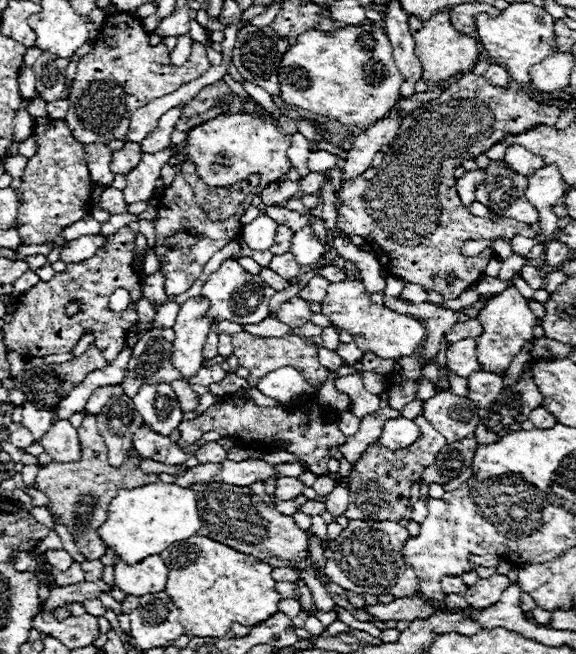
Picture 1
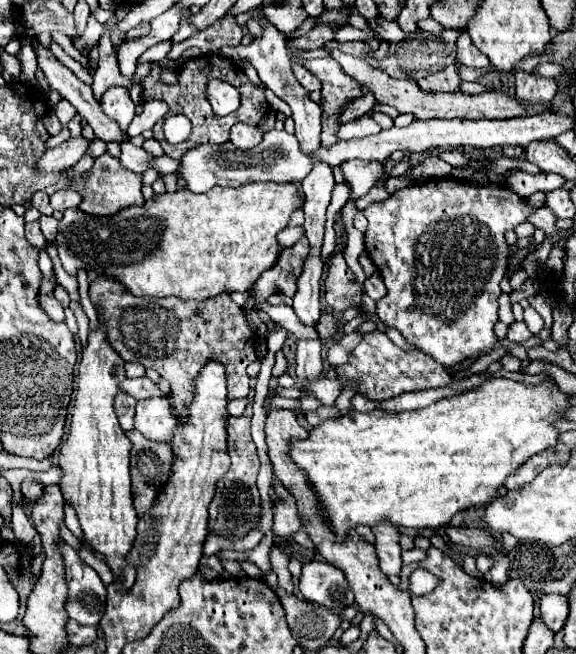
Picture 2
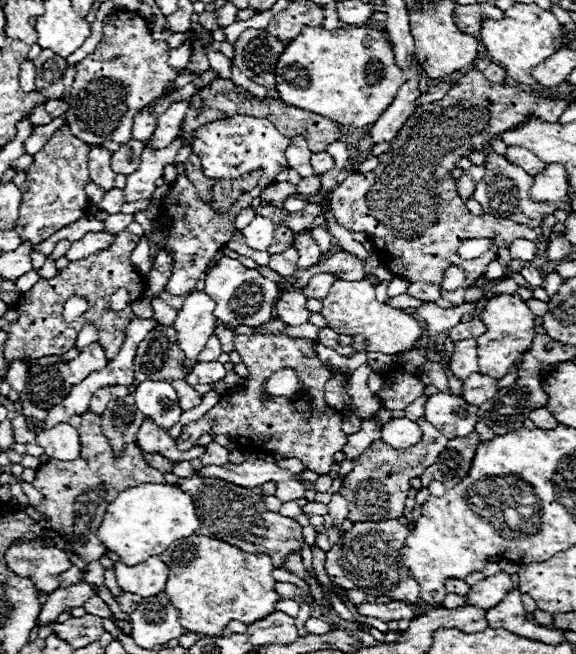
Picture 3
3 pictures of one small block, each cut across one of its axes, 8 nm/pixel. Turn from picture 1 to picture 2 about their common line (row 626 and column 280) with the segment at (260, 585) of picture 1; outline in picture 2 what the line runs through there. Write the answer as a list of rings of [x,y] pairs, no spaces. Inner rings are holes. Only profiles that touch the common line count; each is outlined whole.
[[[256,182],[240,188],[216,186],[204,194],[176,190],[156,194],[144,206],[128,206],[114,216],[88,216],[78,208],[66,210],[58,222],[56,248],[60,262],[68,274],[80,268],[98,276],[112,276],[124,284],[134,296],[176,296],[180,300],[208,300],[222,292],[248,292],[260,274],[274,266],[280,254],[276,234],[286,228],[290,214],[304,204],[296,184]]]

